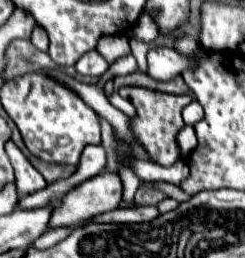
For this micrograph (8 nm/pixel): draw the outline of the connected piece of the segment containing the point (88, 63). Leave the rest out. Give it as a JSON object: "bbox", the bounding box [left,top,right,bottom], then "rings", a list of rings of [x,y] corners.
{"bbox":[75,50,109,77],"rings":[[[96,50],[85,53],[85,55],[79,59],[79,63],[75,65],[75,69],[77,69],[81,75],[93,75],[93,77],[101,77],[108,68],[109,63],[103,61],[101,53]]]}

